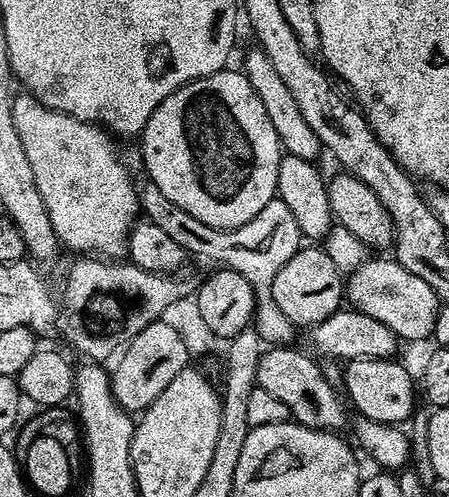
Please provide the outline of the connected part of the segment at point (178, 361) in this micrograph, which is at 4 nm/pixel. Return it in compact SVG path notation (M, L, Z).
M161 319L147 324L130 340L117 360L116 368L113 368L110 382L116 402L130 413L143 412L171 384L171 380L188 367L190 360L182 336L170 324L165 324Z

